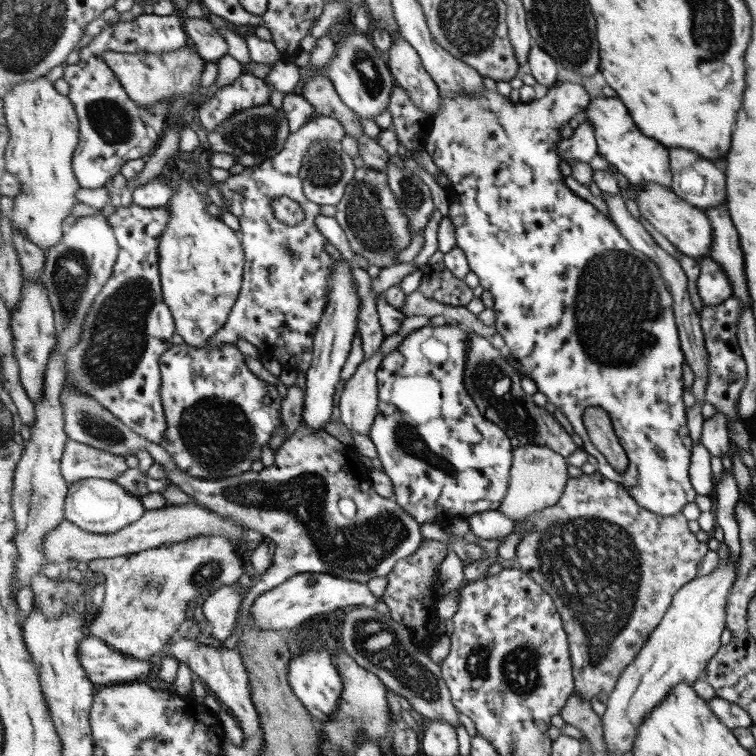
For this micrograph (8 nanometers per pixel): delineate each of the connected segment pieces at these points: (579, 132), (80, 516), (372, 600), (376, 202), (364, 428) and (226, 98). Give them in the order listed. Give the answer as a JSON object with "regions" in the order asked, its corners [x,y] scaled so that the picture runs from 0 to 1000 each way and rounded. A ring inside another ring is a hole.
{"regions":[[[[778,156],[761,171],[751,185],[745,184],[738,188],[738,202],[749,214],[750,212],[782,214],[790,206],[791,200],[788,175]]],[[[111,632],[93,642],[85,681],[91,690],[115,704],[148,708],[189,685],[193,676],[188,659],[173,653],[156,638],[138,632]]],[[[429,757],[401,758],[392,759],[374,772],[343,787],[327,812],[332,812],[336,829],[377,836],[384,831],[392,832],[402,823],[415,816],[419,817],[423,812],[443,810],[450,804],[458,807],[463,802],[474,800],[495,803],[503,792],[488,780],[488,775],[483,771]]],[[[483,217],[475,221],[446,275],[443,290],[455,303],[470,339],[480,339],[488,349],[493,348],[501,354],[528,349],[529,336],[544,325],[548,315],[542,306],[544,290],[533,284],[512,226],[499,226]]],[[[501,459],[488,475],[478,478],[470,493],[458,504],[454,519],[447,522],[448,556],[460,566],[462,571],[474,571],[489,577],[503,536],[500,492],[508,474],[509,468]]],[[[321,98],[269,138],[259,147],[261,159],[274,173],[287,172],[312,148],[354,138],[358,120],[360,116],[349,103]]]]}

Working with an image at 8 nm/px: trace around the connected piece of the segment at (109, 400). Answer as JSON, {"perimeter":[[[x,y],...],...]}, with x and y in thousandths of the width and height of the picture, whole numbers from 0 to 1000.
{"perimeter":[[[175,269],[144,287],[159,333],[151,362],[130,390],[110,430],[107,450],[90,466],[91,504],[127,526],[181,574],[210,586],[221,569],[214,533],[214,468],[230,455],[230,415],[217,394],[210,345],[210,316],[226,292],[224,275],[194,275]]]}

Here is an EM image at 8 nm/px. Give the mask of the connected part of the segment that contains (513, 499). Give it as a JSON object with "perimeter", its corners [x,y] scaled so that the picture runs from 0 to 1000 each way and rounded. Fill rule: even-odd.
{"perimeter":[[[688,587],[680,595],[680,614],[669,657],[659,672],[680,692],[690,690],[709,677],[734,669],[746,655],[751,635],[750,608],[725,590]]]}

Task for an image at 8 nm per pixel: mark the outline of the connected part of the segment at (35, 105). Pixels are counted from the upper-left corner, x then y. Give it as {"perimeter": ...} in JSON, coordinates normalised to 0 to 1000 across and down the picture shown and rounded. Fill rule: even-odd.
{"perimeter":[[[56,101],[24,108],[5,130],[5,149],[13,172],[8,225],[22,231],[30,245],[30,257],[19,262],[16,279],[8,284],[8,299],[17,307],[20,298],[54,329],[70,329],[86,313],[86,291],[104,270],[102,255],[108,249],[97,225],[98,204],[106,192],[103,148],[90,126],[75,122]]]}

